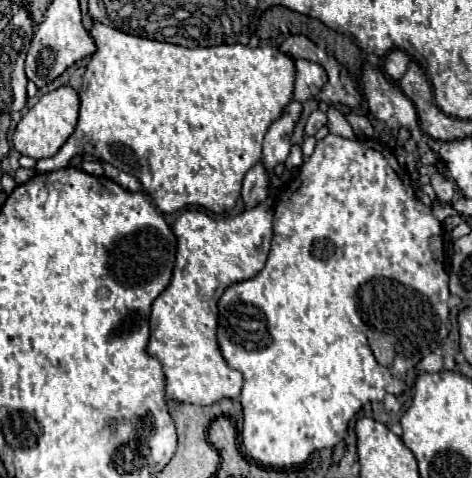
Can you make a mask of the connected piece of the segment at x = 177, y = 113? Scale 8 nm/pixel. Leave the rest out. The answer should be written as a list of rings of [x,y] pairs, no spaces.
[[[94,22],[90,36],[96,44],[96,52],[92,54],[86,72],[82,76],[82,90],[80,90],[80,116],[78,116],[78,126],[74,130],[74,134],[66,140],[66,144],[58,150],[56,156],[52,158],[44,158],[38,160],[36,170],[38,172],[52,172],[58,168],[68,166],[70,158],[76,154],[92,154],[98,156],[106,162],[110,162],[112,166],[116,166],[118,170],[130,172],[134,174],[146,192],[150,192],[152,200],[156,202],[156,206],[166,212],[178,212],[184,206],[204,206],[208,210],[212,210],[214,214],[226,214],[230,212],[238,198],[240,198],[240,190],[242,190],[242,180],[244,174],[262,158],[262,138],[268,130],[268,126],[282,114],[284,106],[292,100],[292,74],[294,74],[294,66],[292,66],[292,58],[282,54],[278,48],[250,48],[250,46],[242,46],[242,44],[234,44],[234,46],[212,46],[212,48],[182,48],[182,46],[174,46],[168,42],[158,42],[158,40],[148,40],[148,38],[138,38],[138,36],[130,36],[124,32],[118,32],[110,26],[104,26],[100,22]]]

